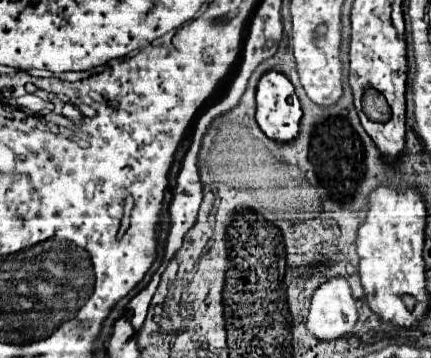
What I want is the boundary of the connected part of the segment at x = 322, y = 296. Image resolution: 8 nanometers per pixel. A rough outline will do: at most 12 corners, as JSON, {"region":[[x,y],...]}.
{"region":[[346,278],[312,296],[308,334],[322,342],[350,336],[358,322]]}

